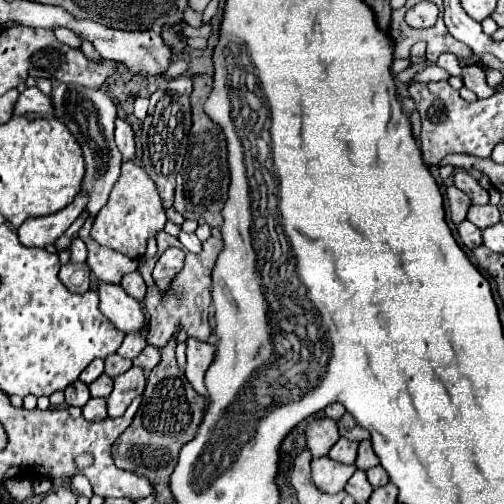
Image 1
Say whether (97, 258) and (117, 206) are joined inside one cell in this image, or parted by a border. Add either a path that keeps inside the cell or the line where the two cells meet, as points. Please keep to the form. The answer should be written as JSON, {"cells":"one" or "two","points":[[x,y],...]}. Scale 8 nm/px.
{"cells":"two","points":[[94,218],[90,235],[98,245],[109,247],[114,251],[122,253],[122,255],[126,255],[126,257],[130,257],[130,259],[140,261]]}

